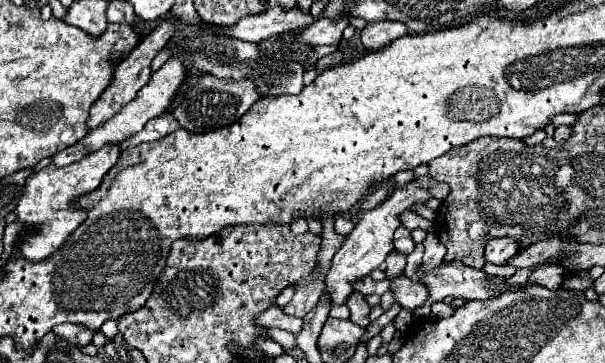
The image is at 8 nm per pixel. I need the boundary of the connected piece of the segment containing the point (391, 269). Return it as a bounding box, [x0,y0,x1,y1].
[385,252,405,280]

